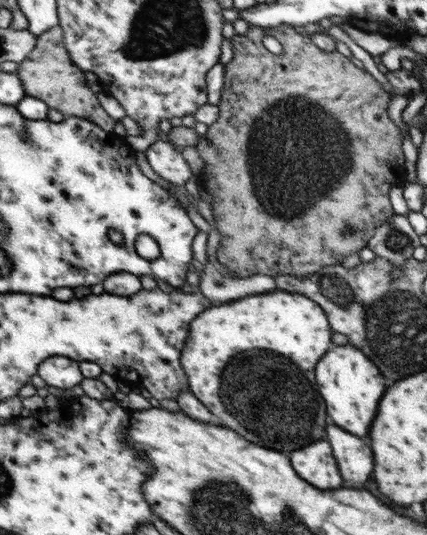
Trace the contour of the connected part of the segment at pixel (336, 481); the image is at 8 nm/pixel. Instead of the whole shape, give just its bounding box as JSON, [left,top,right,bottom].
[290,441,342,489]

